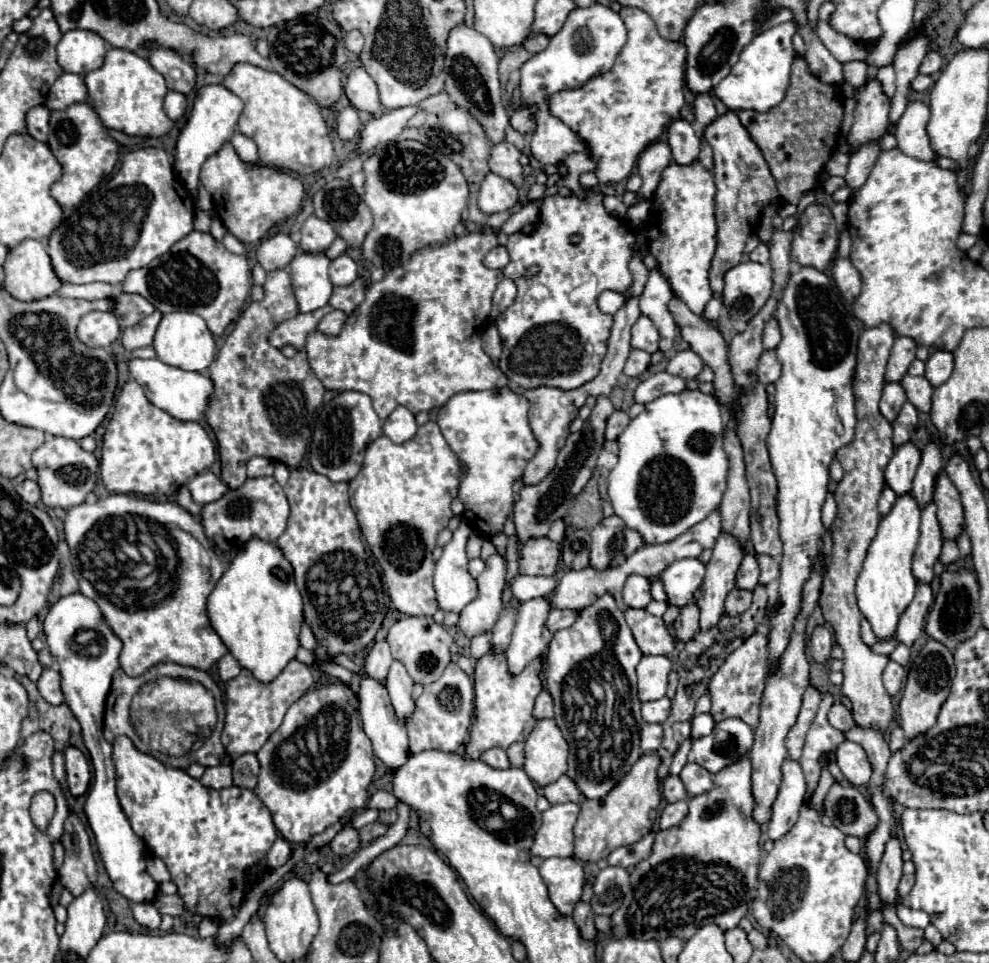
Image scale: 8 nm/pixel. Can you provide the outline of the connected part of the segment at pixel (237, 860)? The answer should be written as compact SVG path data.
M127 736L113 740L119 804L133 832L161 858L193 914L231 920L245 896L247 870L277 838L269 810L253 790L239 786L213 790L179 768L167 768L139 752Z

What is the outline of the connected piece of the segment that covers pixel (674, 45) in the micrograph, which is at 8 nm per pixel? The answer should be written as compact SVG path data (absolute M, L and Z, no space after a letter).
M621 8L627 26L627 44L619 52L613 68L585 86L557 92L549 98L553 116L567 124L589 148L595 160L599 184L615 184L625 180L639 154L655 142L665 126L679 116L685 102L685 46L683 42L665 40L657 34L653 20L639 8Z

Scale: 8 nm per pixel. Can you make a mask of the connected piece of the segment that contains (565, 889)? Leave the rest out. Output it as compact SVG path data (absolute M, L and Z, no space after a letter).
M547 858L539 874L549 890L551 902L561 914L571 914L581 898L585 872L575 858Z

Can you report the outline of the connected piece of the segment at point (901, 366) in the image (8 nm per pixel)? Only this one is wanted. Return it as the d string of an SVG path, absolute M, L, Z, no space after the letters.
M897 336L895 344L891 348L891 358L887 362L887 372L885 372L885 380L893 382L893 380L901 380L909 368L909 364L915 360L915 352L917 352L917 344L913 338L909 336Z

